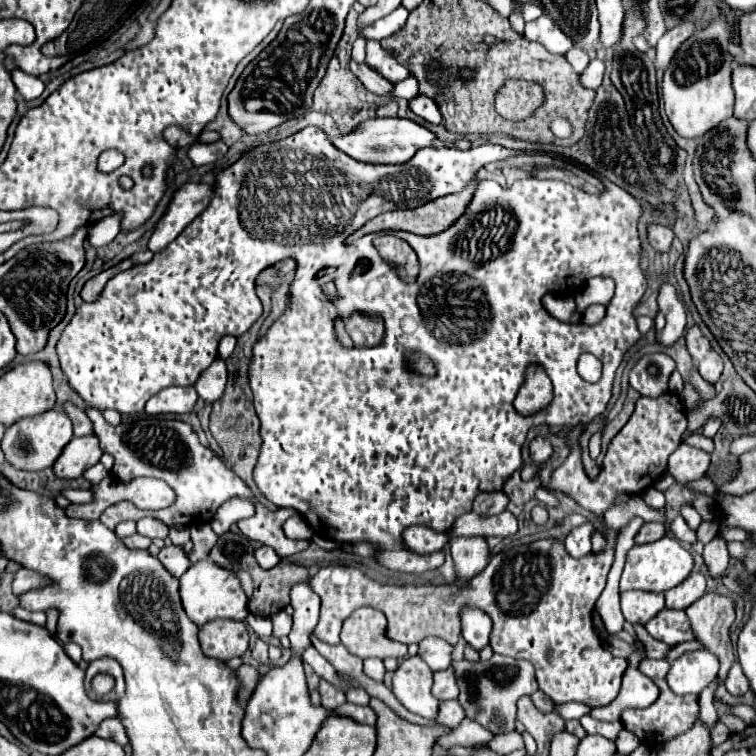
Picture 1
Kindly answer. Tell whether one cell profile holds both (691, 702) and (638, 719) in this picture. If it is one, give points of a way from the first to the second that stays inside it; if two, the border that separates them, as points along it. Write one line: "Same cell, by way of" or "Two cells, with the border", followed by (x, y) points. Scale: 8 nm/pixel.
Same cell, by way of (679, 710), (649, 726)

